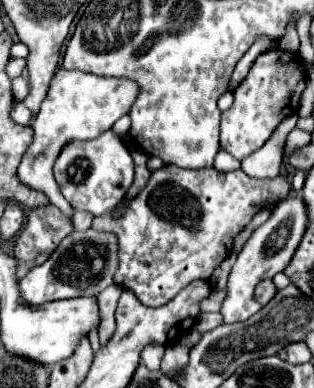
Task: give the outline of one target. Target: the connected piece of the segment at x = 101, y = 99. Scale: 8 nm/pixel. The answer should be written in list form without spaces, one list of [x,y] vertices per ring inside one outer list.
[[[60,68],[52,78],[48,94],[32,124],[34,142],[26,150],[18,166],[18,172],[16,172],[20,184],[46,194],[50,204],[58,206],[68,218],[72,218],[72,206],[60,194],[58,184],[52,176],[52,164],[58,152],[62,150],[62,144],[70,140],[92,140],[104,130],[110,130],[120,116],[130,112],[136,98],[138,98],[138,84],[134,80],[104,78],[104,76],[96,76],[96,74],[82,72],[82,70]]]

